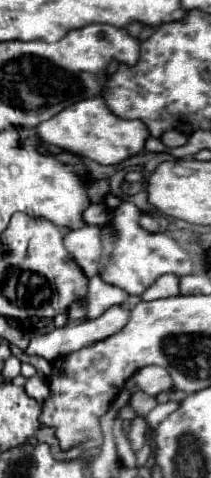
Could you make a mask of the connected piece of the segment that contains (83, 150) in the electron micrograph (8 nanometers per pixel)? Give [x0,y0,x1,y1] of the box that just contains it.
[36,97,148,165]

